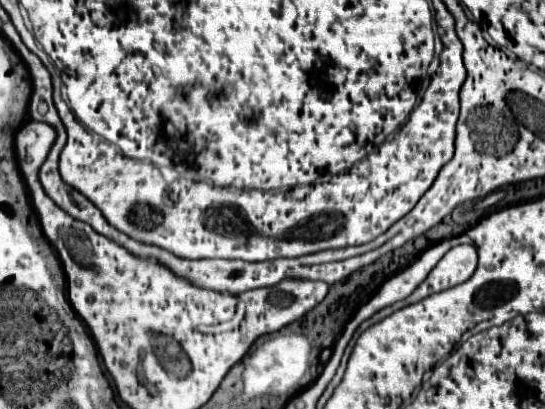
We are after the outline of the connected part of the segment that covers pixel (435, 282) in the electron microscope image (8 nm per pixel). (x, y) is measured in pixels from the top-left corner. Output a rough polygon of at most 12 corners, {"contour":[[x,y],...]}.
{"contour":[[456,245],[390,311],[460,285],[476,271],[476,247]]}

